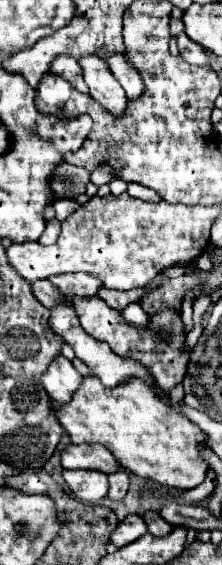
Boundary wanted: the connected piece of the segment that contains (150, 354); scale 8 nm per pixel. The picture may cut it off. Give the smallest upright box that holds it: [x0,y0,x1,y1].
[72,299,190,393]

